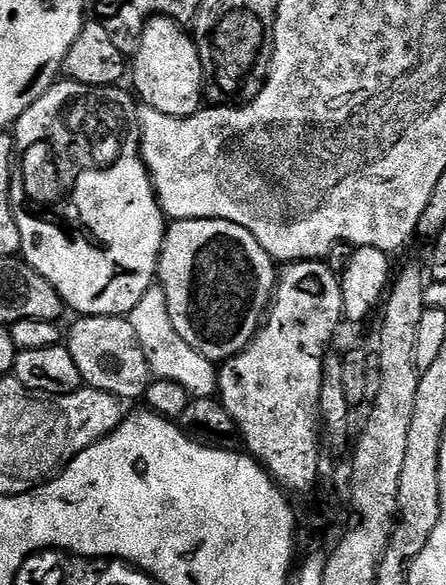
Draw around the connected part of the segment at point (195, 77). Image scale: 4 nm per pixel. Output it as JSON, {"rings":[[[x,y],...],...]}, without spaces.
{"rings":[[[168,16],[151,17],[139,34],[135,52],[136,61],[130,64],[130,80],[132,76],[135,95],[140,95],[147,107],[171,116],[192,116],[200,111],[205,99],[202,62],[195,40],[181,25]]]}

